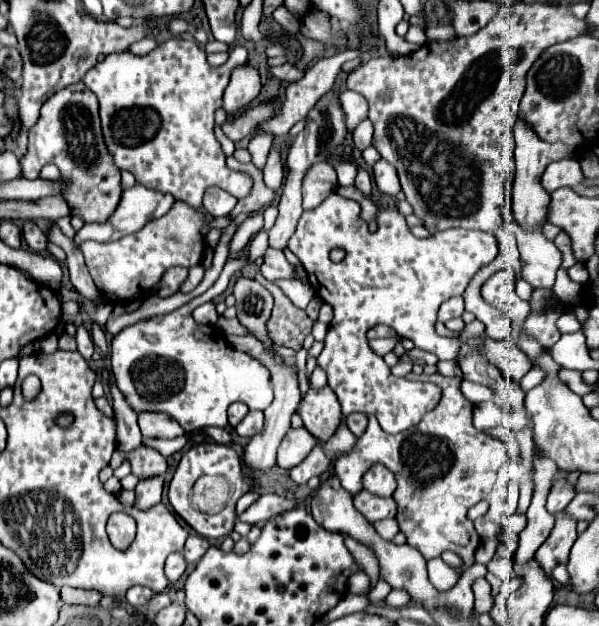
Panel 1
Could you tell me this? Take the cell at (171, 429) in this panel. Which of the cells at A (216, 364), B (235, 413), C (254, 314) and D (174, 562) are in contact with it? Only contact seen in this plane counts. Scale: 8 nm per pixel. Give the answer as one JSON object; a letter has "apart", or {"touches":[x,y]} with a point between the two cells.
{"A":{"touches":[169,415]},"B":"apart","C":"apart","D":"apart"}

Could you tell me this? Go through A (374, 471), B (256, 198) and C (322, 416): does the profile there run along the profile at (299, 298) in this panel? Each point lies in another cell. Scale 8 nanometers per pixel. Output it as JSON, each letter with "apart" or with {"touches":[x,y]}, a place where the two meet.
{"A":"apart","B":"apart","C":"apart"}

